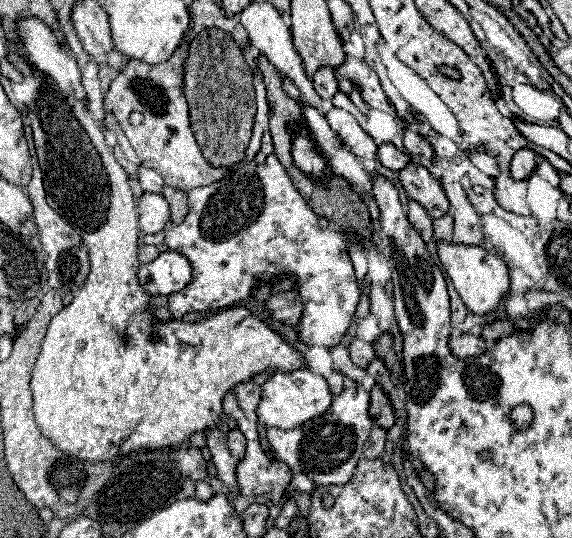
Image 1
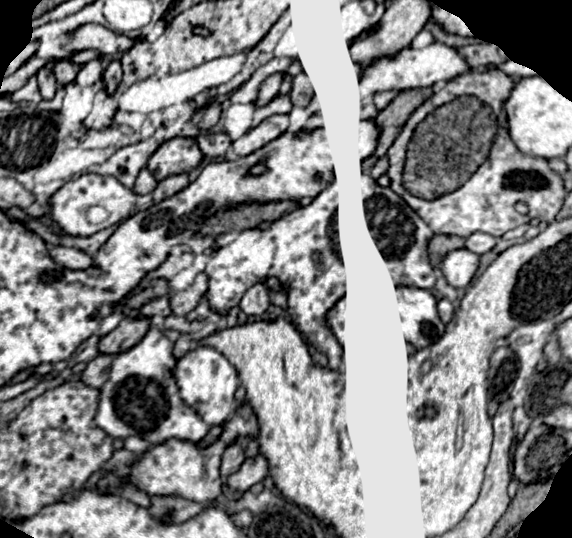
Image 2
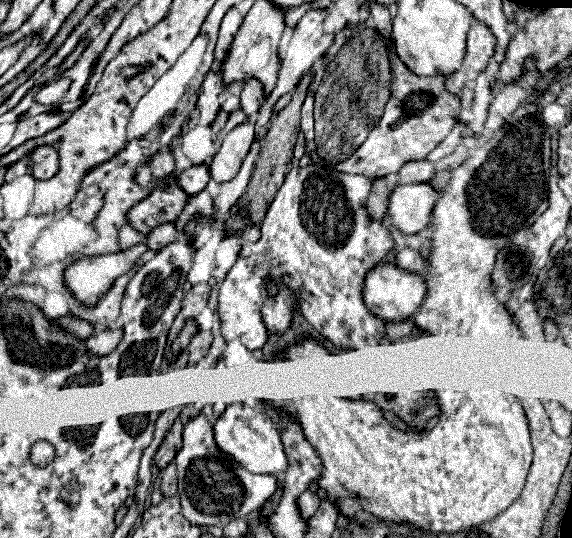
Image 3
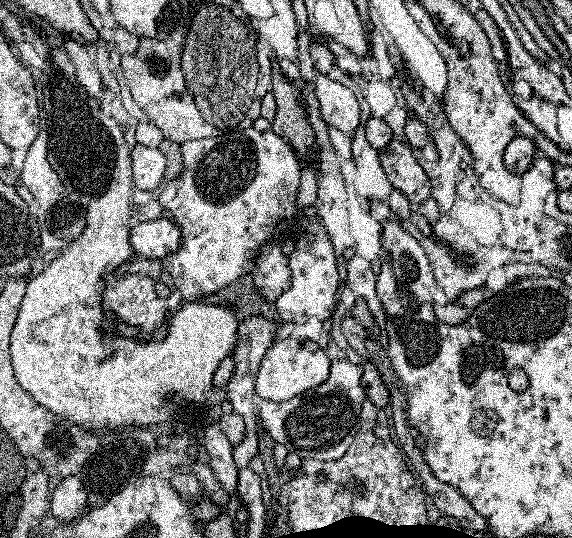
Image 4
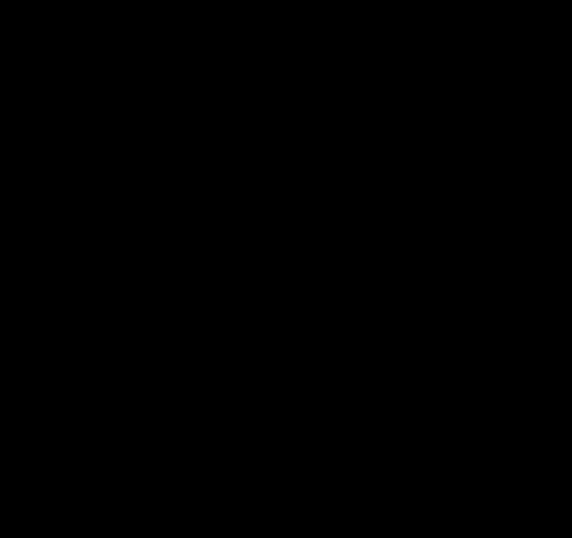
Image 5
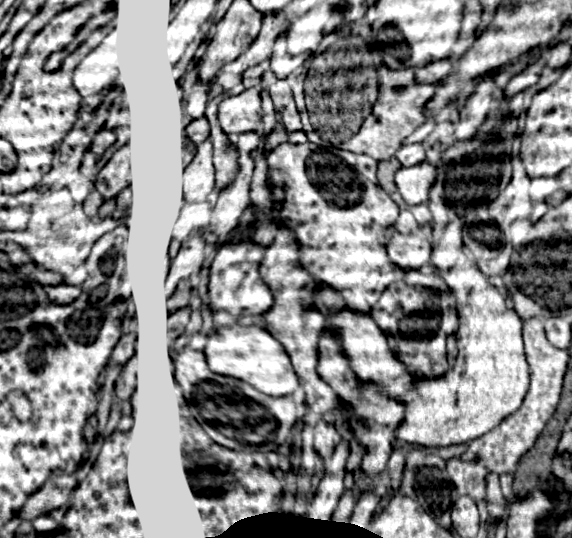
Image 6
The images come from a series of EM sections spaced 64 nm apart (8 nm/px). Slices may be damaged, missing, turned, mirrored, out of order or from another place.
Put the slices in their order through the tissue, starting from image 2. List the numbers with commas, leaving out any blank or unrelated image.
2, 1, 3, 4, 6

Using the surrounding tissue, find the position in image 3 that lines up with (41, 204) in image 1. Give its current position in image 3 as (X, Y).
(553, 211)

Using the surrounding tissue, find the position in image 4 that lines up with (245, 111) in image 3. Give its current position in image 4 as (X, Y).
(332, 68)

